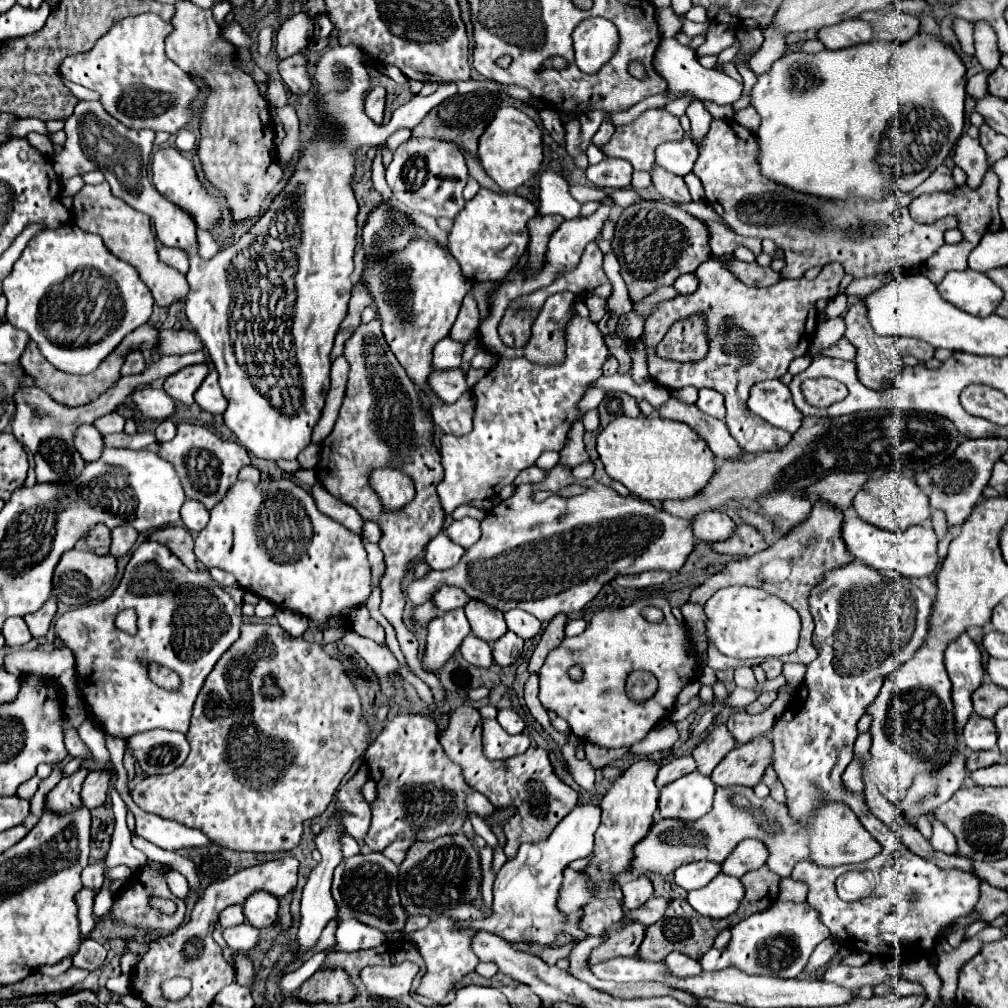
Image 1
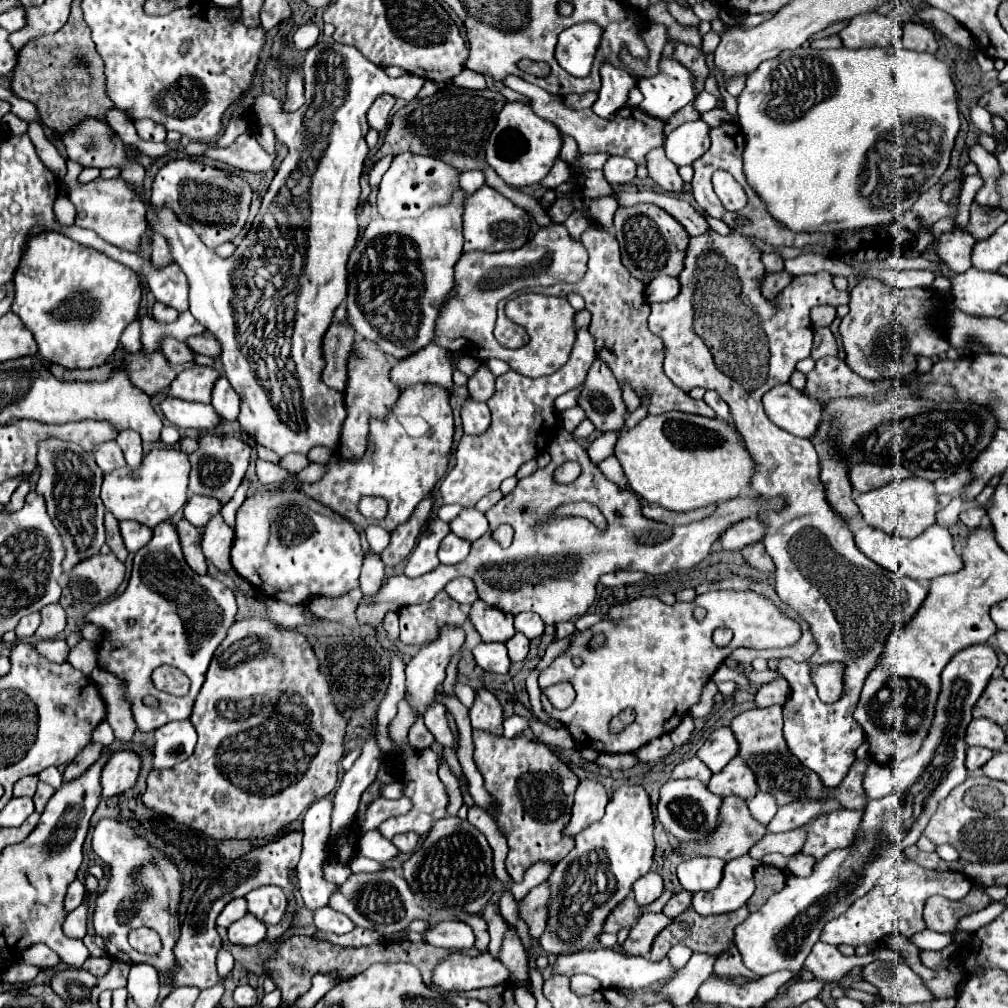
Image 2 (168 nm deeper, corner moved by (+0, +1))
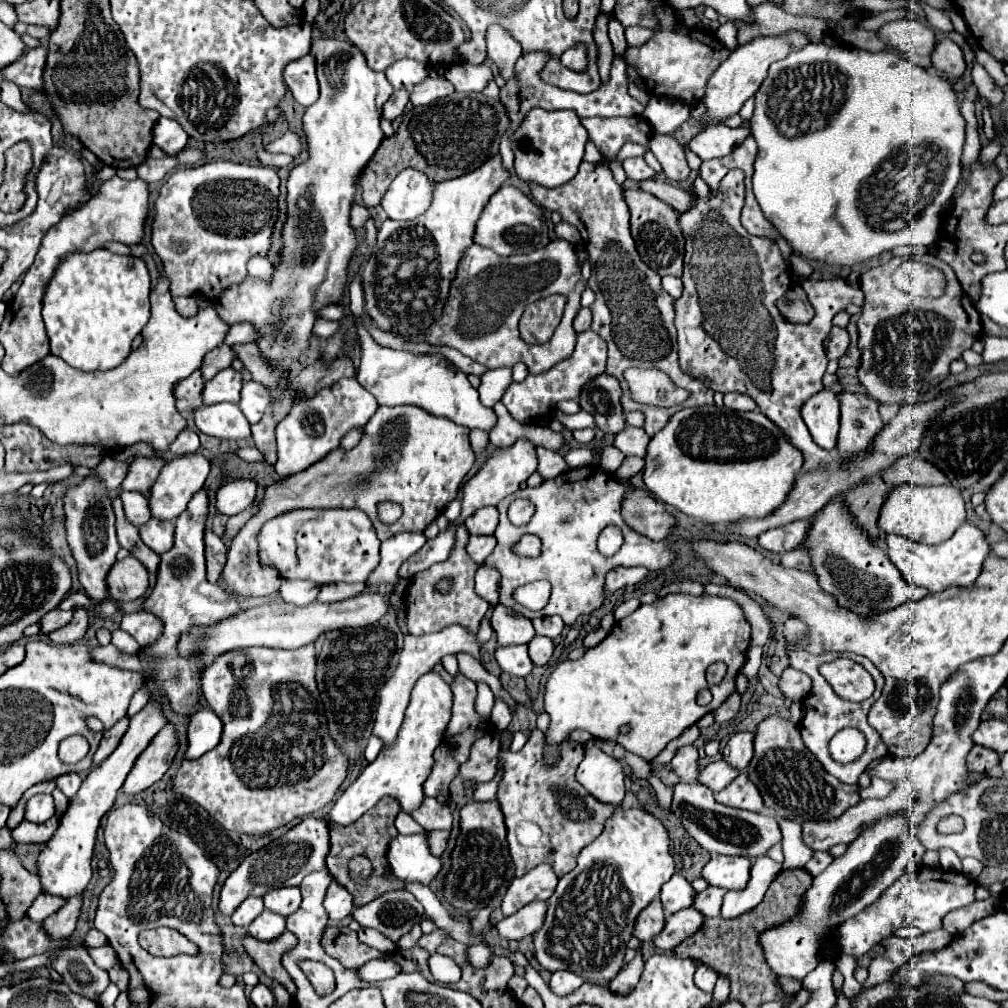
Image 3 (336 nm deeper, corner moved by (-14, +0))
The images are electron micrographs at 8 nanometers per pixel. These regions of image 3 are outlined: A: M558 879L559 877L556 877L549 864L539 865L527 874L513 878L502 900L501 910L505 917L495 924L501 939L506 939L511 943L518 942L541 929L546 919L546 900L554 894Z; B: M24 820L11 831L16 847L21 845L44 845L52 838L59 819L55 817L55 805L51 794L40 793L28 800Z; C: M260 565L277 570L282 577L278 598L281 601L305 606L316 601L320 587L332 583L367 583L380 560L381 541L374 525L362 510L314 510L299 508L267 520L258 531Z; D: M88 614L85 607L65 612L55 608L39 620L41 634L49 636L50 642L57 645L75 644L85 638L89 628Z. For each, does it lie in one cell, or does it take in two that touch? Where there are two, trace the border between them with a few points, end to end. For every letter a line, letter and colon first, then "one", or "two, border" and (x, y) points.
A: two, border (545, 900), (539, 898), (529, 901), (513, 914), (505, 917)
B: two, border (54, 817), (50, 817), (40, 823), (24, 820)
C: two, border (283, 579), (309, 579), (321, 586)
D: two, border (73, 609), (72, 616), (67, 623), (46, 634)

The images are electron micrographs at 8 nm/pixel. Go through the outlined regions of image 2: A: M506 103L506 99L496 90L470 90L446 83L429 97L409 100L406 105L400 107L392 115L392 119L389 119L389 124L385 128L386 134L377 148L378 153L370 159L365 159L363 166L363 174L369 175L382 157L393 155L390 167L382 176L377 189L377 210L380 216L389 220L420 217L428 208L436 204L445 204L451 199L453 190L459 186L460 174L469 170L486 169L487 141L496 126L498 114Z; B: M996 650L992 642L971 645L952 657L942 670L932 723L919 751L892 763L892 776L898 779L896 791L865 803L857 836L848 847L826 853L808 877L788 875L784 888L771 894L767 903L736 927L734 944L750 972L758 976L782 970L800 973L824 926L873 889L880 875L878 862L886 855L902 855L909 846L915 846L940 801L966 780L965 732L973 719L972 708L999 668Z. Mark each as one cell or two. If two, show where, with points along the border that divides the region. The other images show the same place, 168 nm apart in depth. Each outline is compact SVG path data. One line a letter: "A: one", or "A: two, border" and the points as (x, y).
A: two, border (393, 156), (400, 153), (431, 155), (446, 162), (459, 174)
B: one

